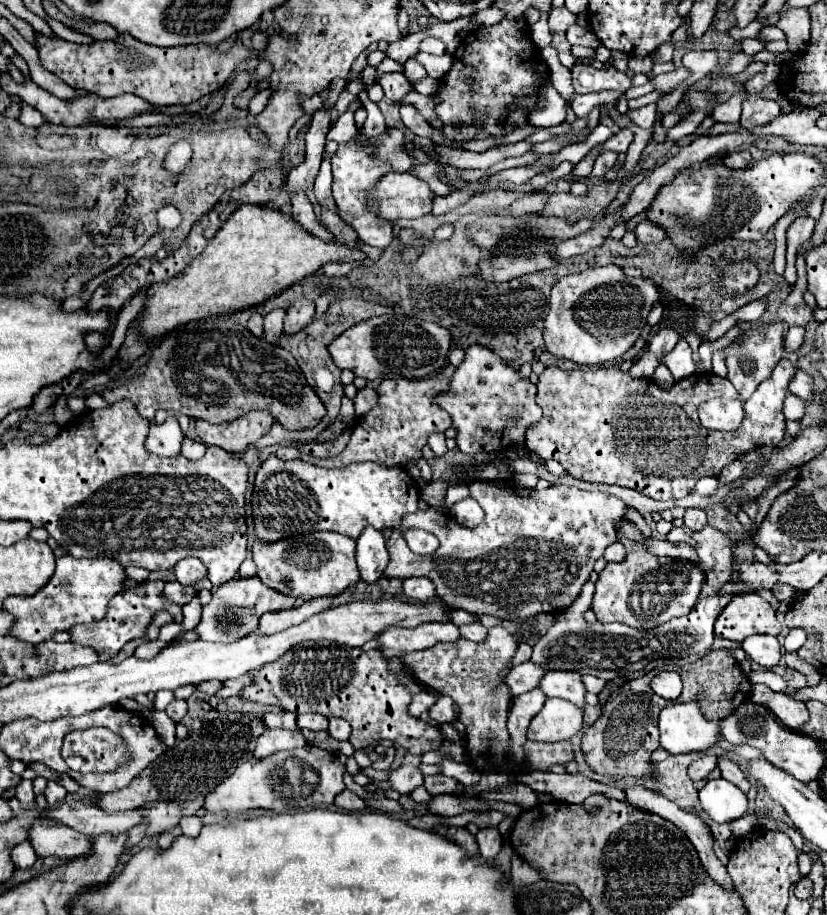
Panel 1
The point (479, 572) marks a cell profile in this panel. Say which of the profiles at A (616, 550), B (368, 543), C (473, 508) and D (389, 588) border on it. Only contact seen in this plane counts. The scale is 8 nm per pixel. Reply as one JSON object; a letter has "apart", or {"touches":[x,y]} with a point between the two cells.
{"A":{"touches":[607,546]},"B":{"touches":[388,557]},"C":{"touches":[474,526]},"D":{"touches":[392,578]}}

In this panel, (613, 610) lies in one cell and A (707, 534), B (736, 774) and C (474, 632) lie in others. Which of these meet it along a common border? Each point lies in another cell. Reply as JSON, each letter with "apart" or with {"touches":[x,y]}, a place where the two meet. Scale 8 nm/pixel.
{"A":{"touches":[704,570]},"B":"apart","C":"apart"}

